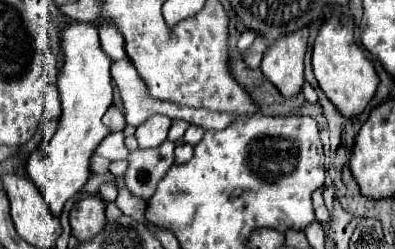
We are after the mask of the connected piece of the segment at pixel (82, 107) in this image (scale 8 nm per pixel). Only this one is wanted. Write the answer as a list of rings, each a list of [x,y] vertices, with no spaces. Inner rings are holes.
[[[70,21],[62,31],[64,67],[58,73],[58,93],[62,103],[62,115],[54,137],[46,143],[44,151],[34,151],[26,161],[28,177],[36,183],[46,197],[52,215],[60,215],[66,201],[76,195],[90,177],[90,157],[100,141],[108,135],[108,127],[102,123],[102,115],[112,105],[112,81],[110,59],[100,47],[98,31],[90,23]]]

